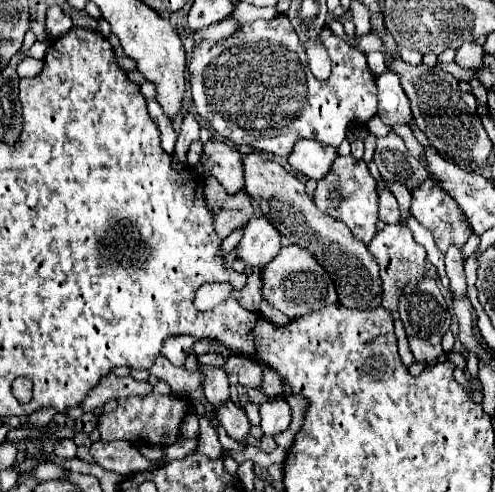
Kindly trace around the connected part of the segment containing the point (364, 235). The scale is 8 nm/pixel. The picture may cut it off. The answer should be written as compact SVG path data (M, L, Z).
M351 155L337 157L333 161L331 171L323 179L319 179L313 201L315 201L315 205L321 213L325 213L329 217L335 217L337 221L345 223L351 229L353 237L357 237L359 241L365 241L369 245L369 241L375 237L379 199L377 199L375 179L371 177L365 161L355 159Z

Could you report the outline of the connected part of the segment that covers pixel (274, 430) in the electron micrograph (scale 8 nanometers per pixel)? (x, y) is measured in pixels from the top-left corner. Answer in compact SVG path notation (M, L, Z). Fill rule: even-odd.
M283 397L261 403L261 429L265 435L283 433L291 423L291 407Z

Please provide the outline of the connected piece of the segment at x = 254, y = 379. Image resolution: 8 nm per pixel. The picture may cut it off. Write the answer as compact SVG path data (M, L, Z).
M233 355L233 357L227 359L227 363L225 363L223 369L225 369L227 373L237 373L237 375L239 375L239 383L245 385L245 387L257 389L257 385L261 385L263 369L261 369L259 363L255 363L255 361L251 361L251 359Z

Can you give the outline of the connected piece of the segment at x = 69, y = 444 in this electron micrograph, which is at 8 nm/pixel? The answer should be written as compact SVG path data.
M61 439L61 441L57 441L57 443L55 443L55 449L53 449L53 453L55 453L57 457L65 457L65 459L73 459L73 457L75 457L75 451L77 451L77 447L75 447L75 443L73 443L71 439Z

